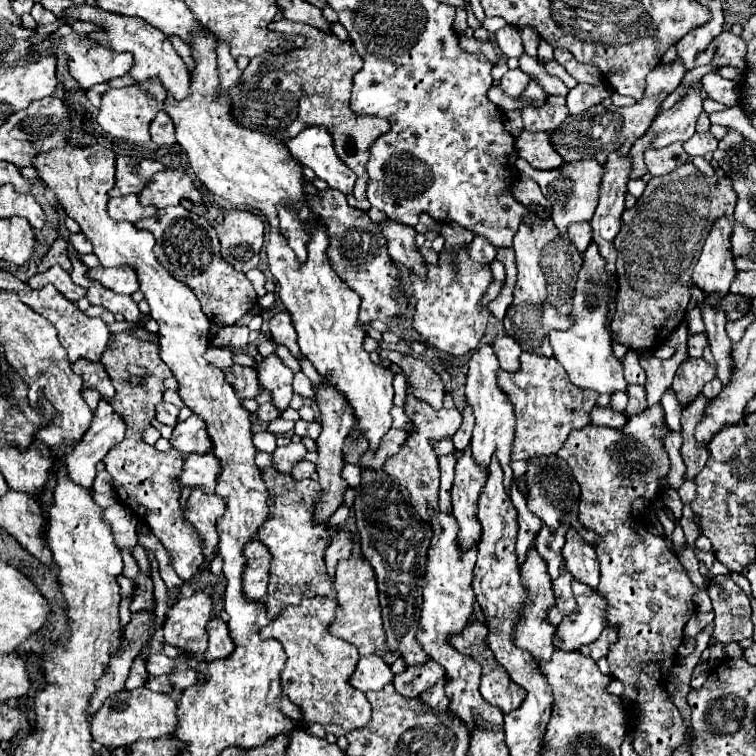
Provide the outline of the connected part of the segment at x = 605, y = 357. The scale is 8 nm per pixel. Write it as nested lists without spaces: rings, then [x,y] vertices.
[[[595,243],[587,247],[583,253],[583,267],[579,271],[577,279],[577,291],[573,299],[573,327],[569,331],[551,331],[549,341],[555,351],[555,359],[565,367],[569,379],[579,389],[589,389],[595,393],[617,393],[627,389],[627,381],[623,377],[623,365],[611,355],[611,339],[609,331],[605,329],[607,319],[607,303],[609,303],[609,291],[607,291],[607,279],[609,275],[603,271],[603,257],[599,255],[599,249]]]

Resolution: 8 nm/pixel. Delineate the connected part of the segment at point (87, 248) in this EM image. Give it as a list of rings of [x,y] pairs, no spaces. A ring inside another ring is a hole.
[[[75,233],[75,235],[71,235],[69,241],[71,241],[71,245],[75,247],[77,253],[93,253],[93,247],[91,247],[89,239],[87,239],[83,233]]]

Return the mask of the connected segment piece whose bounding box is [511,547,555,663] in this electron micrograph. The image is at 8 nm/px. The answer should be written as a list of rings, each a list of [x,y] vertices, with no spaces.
[[[535,547],[529,549],[527,553],[527,561],[521,567],[521,575],[523,575],[523,587],[527,591],[527,603],[519,609],[519,617],[513,623],[513,645],[529,651],[531,657],[539,663],[539,661],[549,661],[553,655],[553,643],[551,643],[551,635],[555,633],[555,627],[547,623],[547,607],[551,607],[553,603],[553,595],[551,595],[551,579],[547,579],[547,569],[543,567],[543,559],[539,559],[539,555],[535,555]]]

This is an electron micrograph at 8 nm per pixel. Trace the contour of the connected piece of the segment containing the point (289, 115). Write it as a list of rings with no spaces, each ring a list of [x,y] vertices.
[[[303,27],[303,37],[305,37],[305,45],[301,49],[291,49],[291,51],[279,49],[279,51],[273,51],[275,71],[261,71],[261,59],[251,59],[249,61],[247,69],[243,71],[241,83],[237,87],[233,87],[231,91],[227,91],[229,105],[231,105],[231,115],[233,115],[235,123],[239,123],[241,127],[251,129],[251,131],[265,129],[267,133],[271,133],[273,137],[277,137],[281,141],[293,139],[305,127],[323,125],[333,137],[333,145],[335,145],[335,151],[337,151],[339,159],[357,177],[353,190],[354,197],[358,200],[365,200],[367,199],[367,171],[365,171],[365,163],[369,159],[369,149],[371,149],[371,145],[375,143],[377,137],[381,137],[383,133],[389,131],[389,123],[385,119],[379,119],[379,117],[355,115],[349,109],[353,75],[363,67],[363,61],[357,55],[353,45],[351,43],[343,43],[335,35],[321,33],[319,29],[313,29],[313,27]]]

